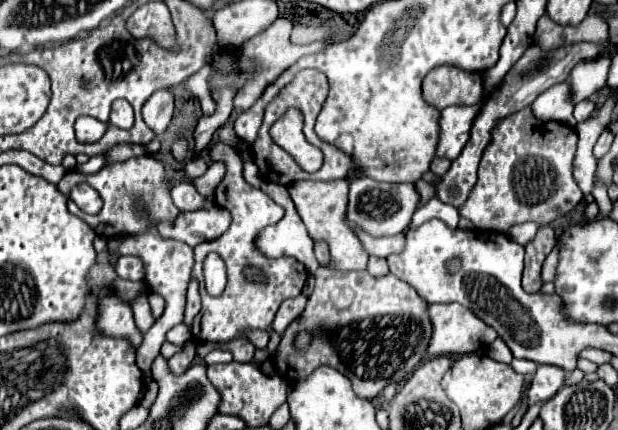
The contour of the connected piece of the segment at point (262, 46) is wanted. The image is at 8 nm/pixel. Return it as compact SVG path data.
M278 17L268 29L264 29L262 33L258 33L258 35L254 35L252 39L248 39L248 41L244 41L238 49L240 49L240 53L244 53L244 57L252 57L252 61L260 61L260 65L262 65L262 71L260 73L256 73L256 77L252 77L252 81L248 81L248 85L244 85L244 89L240 89L238 93L236 93L236 97L234 97L234 107L238 109L238 111L244 111L246 107L250 107L254 101L256 101L256 97L260 97L262 95L262 91L266 89L266 85L268 83L272 83L284 69L288 69L294 61L298 61L300 57L304 57L304 55L308 55L308 53L316 53L316 51L320 51L320 49L324 49L328 43L324 43L324 41L316 41L316 43L310 43L310 45L292 45L292 41L290 41L290 21L288 19L284 19L284 17Z

